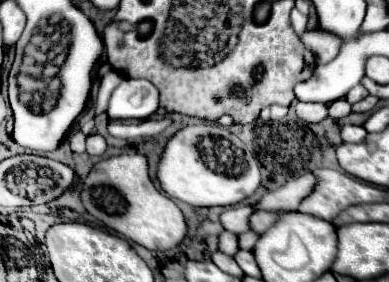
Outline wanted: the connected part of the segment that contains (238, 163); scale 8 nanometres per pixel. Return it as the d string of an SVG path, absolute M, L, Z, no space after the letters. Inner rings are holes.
M187 125L165 147L159 161L159 183L171 199L181 199L195 207L235 205L251 197L261 183L255 153L225 127Z

